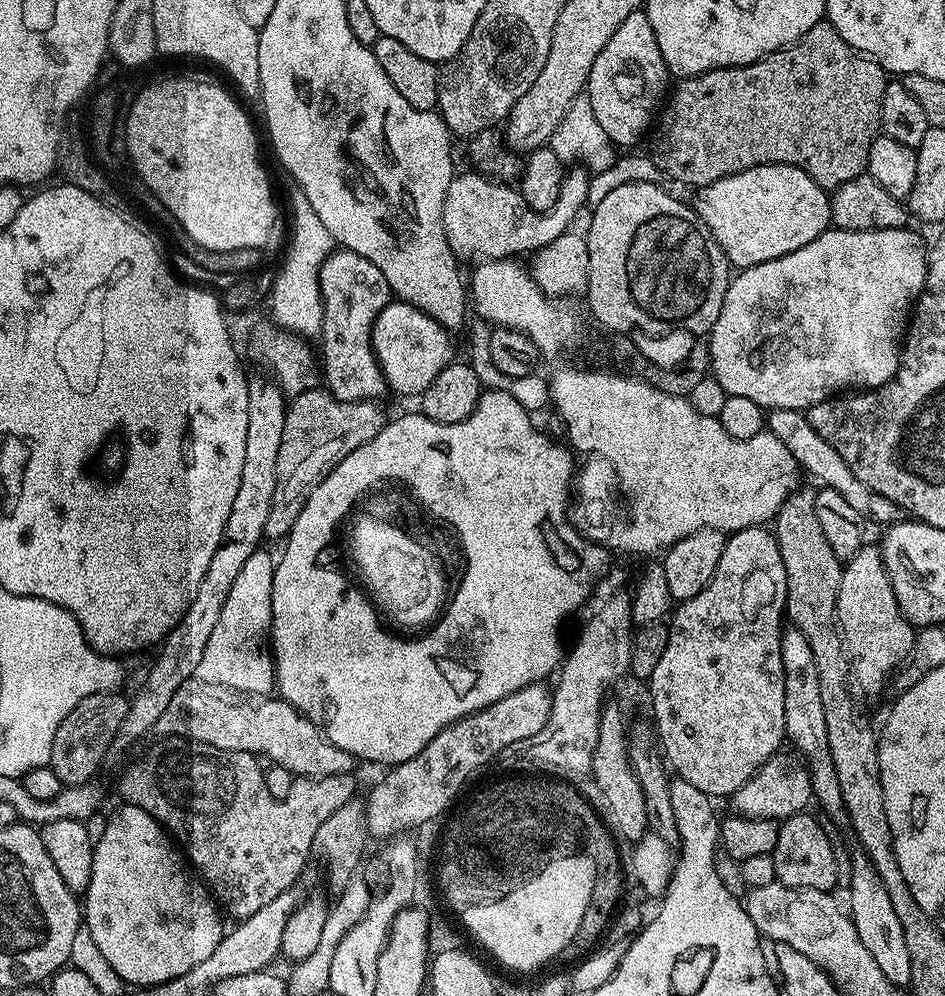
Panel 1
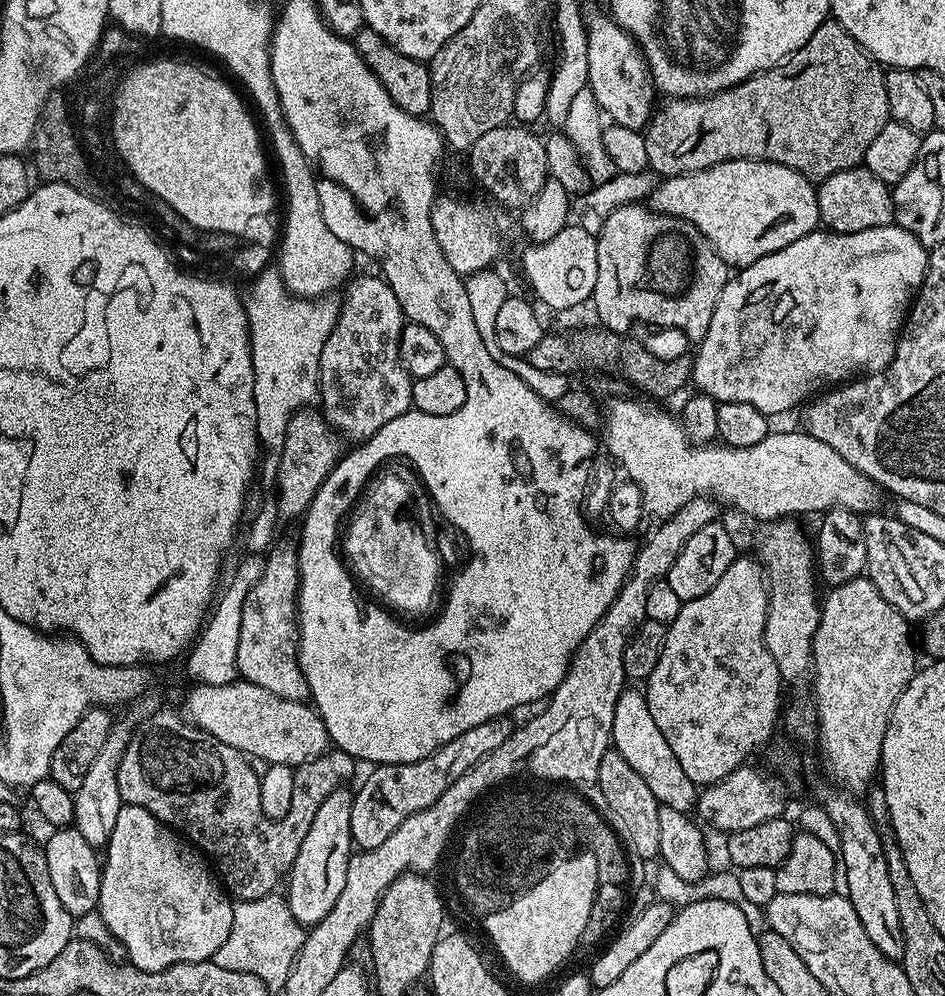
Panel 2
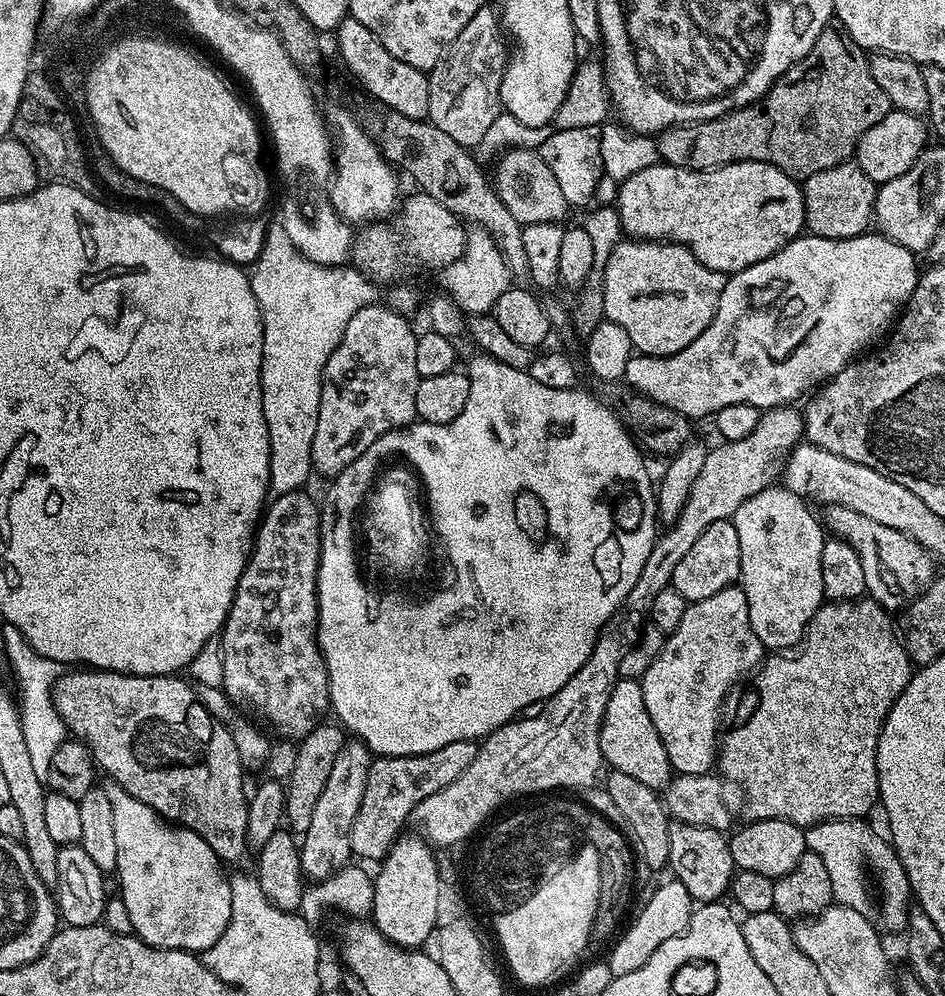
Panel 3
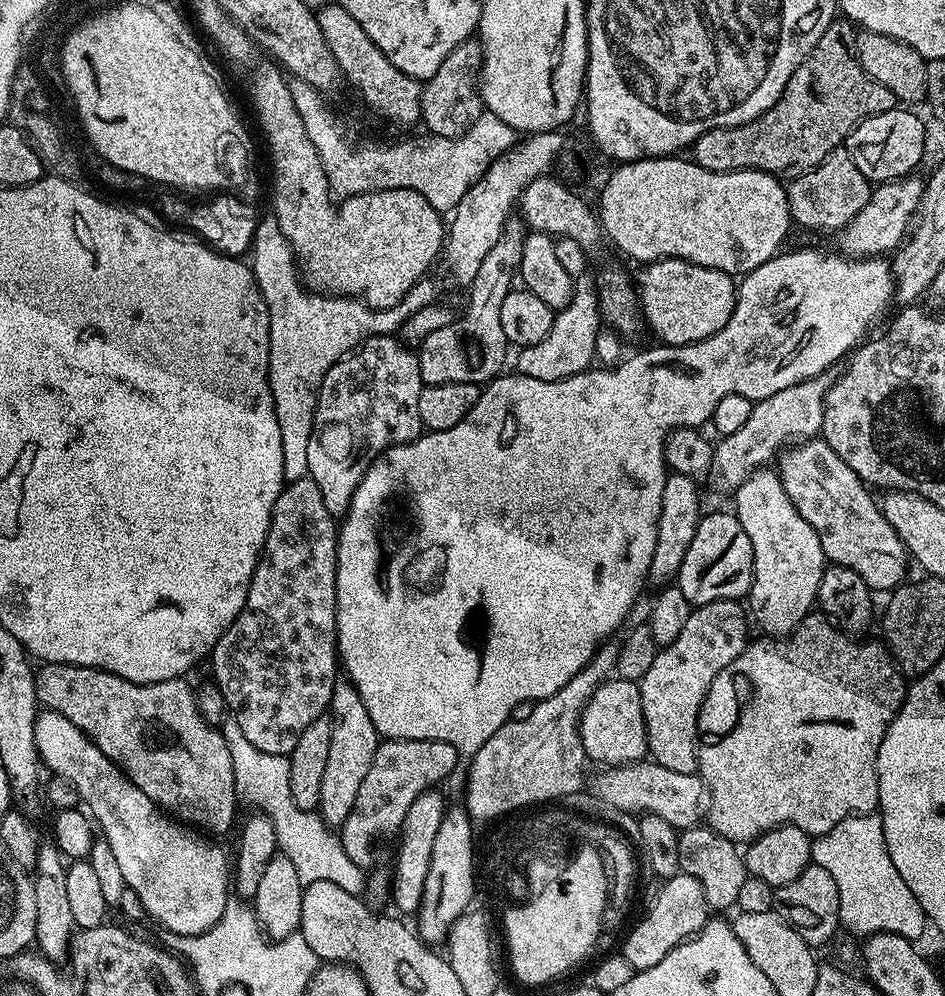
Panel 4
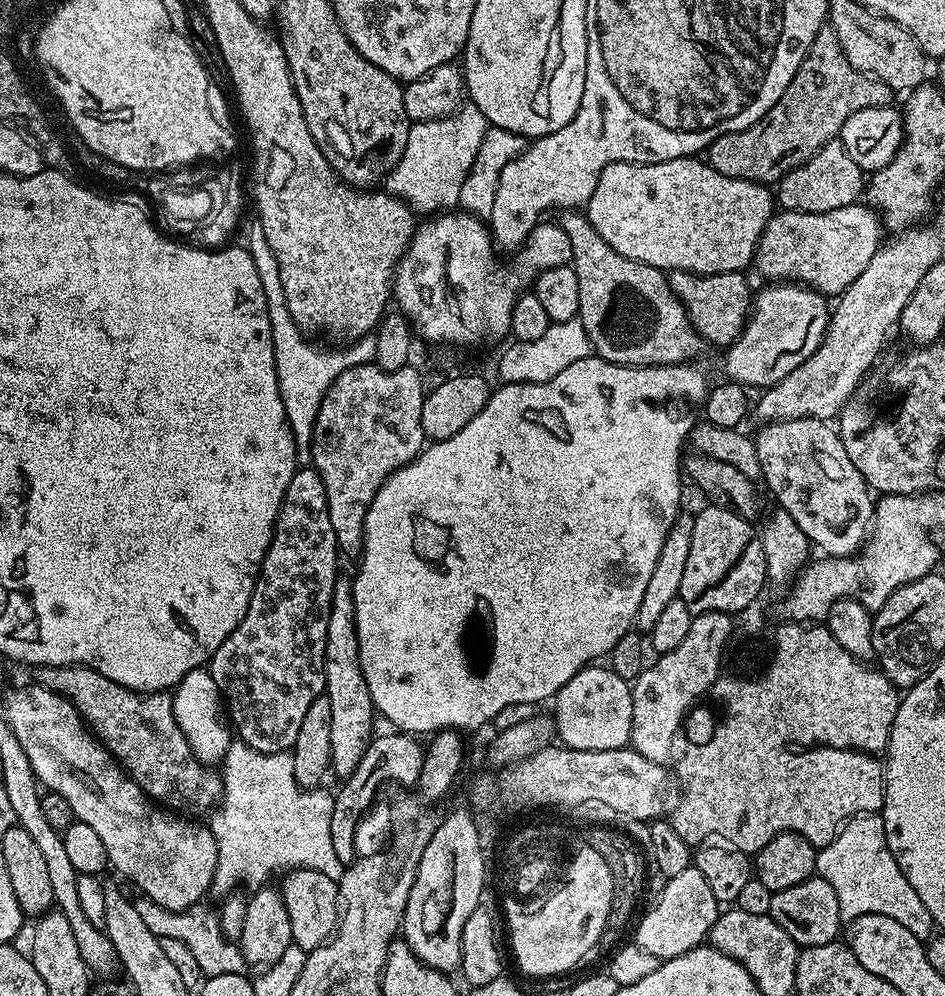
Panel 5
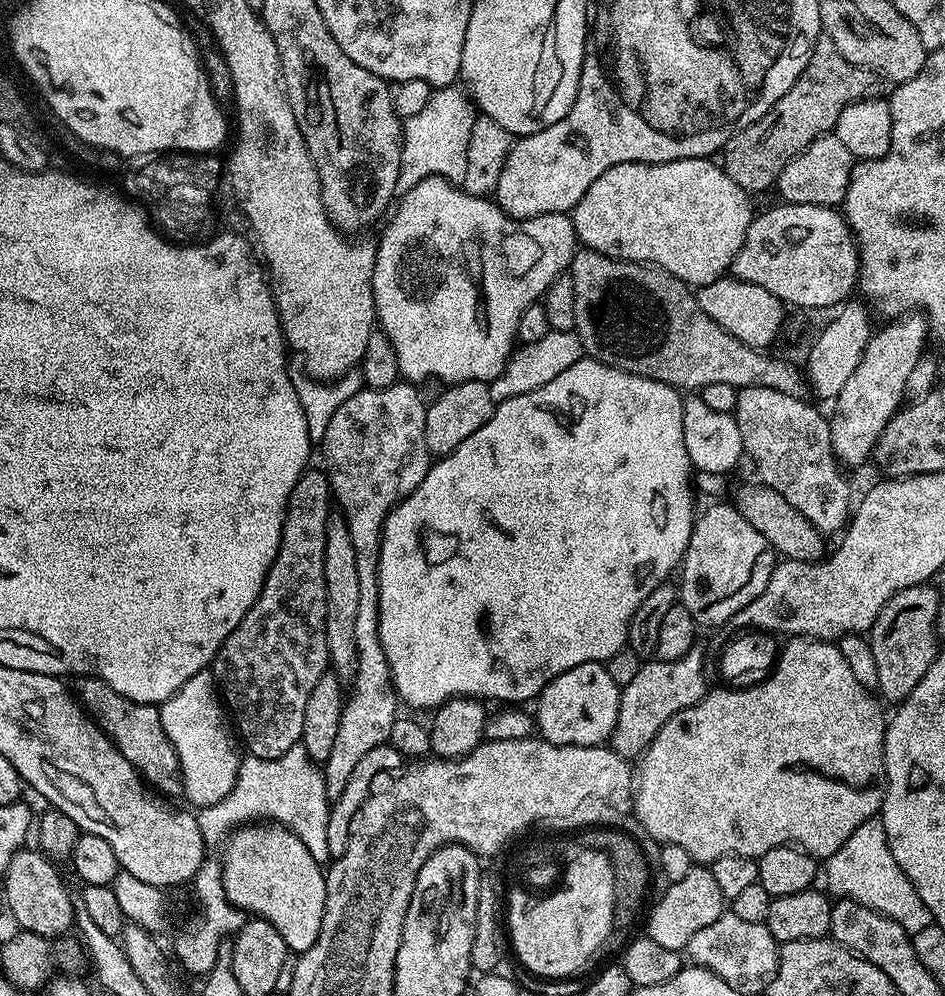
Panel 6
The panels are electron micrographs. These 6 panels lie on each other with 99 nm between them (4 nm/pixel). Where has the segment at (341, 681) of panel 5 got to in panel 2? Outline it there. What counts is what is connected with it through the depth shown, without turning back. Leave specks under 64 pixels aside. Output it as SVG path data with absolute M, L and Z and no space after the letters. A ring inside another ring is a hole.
M341 786L333 790L322 806L318 806L314 823L302 841L302 850L298 850L298 858L294 858L292 869L286 877L286 899L290 913L303 926L317 924L326 918L326 914L334 910L334 902L338 902L342 886L346 886L346 866L354 852L350 830L353 795L351 787Z

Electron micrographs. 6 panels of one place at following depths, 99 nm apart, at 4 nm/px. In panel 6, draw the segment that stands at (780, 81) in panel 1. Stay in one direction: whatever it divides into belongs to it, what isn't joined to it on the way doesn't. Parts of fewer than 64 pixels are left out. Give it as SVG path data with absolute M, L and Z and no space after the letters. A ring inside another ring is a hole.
M821 34L814 42L806 70L798 74L794 86L774 102L774 106L762 118L750 126L738 130L724 144L722 167L742 190L750 194L764 192L775 185L782 170L799 152L806 150L810 142L820 136L829 135L838 122L838 114L859 100L879 100L891 97L893 81L884 79L868 68L846 62L838 46L829 36Z

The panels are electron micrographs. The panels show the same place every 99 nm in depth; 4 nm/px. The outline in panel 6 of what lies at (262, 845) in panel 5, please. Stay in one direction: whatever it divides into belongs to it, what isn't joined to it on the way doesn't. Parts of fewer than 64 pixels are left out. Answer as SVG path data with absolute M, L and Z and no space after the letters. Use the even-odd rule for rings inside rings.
M299 743L281 758L268 760L247 755L241 761L234 790L220 802L199 809L195 817L205 847L219 847L232 831L247 823L269 820L290 829L315 860L324 864L331 859L326 843L330 808L323 771L306 754L304 744ZM219 857L206 858L199 867L192 881L192 887L196 894L196 900L200 906L200 920L192 920L182 934L174 938L174 954L183 968L192 973L206 976L220 961L222 944L230 937L240 932L248 919L247 913L230 904L226 898L225 888L222 886L221 870L223 863Z

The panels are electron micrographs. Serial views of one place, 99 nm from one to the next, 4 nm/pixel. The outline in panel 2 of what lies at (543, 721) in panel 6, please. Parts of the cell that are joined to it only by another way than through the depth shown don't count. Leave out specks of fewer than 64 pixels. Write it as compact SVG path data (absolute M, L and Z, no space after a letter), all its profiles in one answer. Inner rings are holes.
M636 686L625 687L618 698L618 706L614 706L614 726L612 727L611 747L634 766L634 771L654 790L654 798L658 798L660 805L665 804L674 810L691 813L695 809L698 799L698 785L690 782L682 771L678 758L674 758L674 750L666 742L662 730L654 722L654 714L650 714L647 695L640 692Z

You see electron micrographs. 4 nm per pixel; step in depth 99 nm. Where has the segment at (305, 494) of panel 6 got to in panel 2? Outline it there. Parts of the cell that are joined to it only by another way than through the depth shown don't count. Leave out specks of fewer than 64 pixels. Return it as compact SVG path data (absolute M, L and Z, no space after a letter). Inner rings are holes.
M295 543L279 544L264 556L262 578L258 578L246 594L242 626L238 630L235 671L239 679L262 686L262 690L270 690L270 694L278 694L278 698L307 701L306 678L296 658L300 645L296 610L296 595L300 593L300 554Z

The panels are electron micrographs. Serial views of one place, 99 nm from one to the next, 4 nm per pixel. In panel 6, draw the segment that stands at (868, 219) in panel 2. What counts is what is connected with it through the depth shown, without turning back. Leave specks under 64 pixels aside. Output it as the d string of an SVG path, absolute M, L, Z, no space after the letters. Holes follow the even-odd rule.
M835 134L820 136L785 166L774 188L780 191L779 199L785 204L836 208L843 205L846 198L853 167L854 157Z

